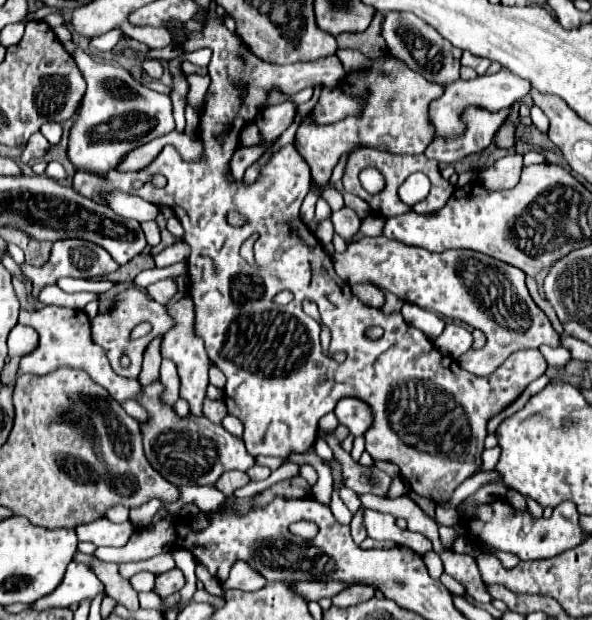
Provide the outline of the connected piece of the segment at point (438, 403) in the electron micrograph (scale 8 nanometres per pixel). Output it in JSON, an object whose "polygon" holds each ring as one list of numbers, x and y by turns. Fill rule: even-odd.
{"polygon":[[217,19,205,21,205,29,201,33,191,33,187,37,185,41,187,51,195,51,201,47,209,47,213,51,209,63,211,85,205,95,205,107,201,109,201,125,199,125,199,137,205,145,205,159,201,163,187,163,179,157,175,147,165,145,163,151,147,167,139,171,123,173,113,169,107,171,103,177,77,171,73,177,73,189,83,197,93,199,101,205,107,203,103,197,105,193,121,191,121,193,143,197,149,203,169,205,173,209,175,217,181,221,185,229,185,241,191,245,187,273,191,279,189,293,195,303,197,335,203,337,211,363,217,365,227,377,225,405,231,415,243,421,245,425,243,441,251,455,273,455,287,461,291,453,303,453,309,445,315,443,317,421,325,413,333,411,335,403,341,397,359,397,365,403,369,403,375,413,375,423,365,433,367,453,377,461,395,463,401,471,401,477,407,479,411,491,415,491,417,495,427,497,435,503,449,503,453,491,467,477,475,475,481,469,481,453,485,449,483,441,487,437,489,419,505,411,525,391,525,387,531,381,535,381,545,373,547,363,543,355,537,349,515,351,488,378,477,377,461,369,455,359,441,355,419,329,407,323,405,327,399,327,397,323,403,321,401,313,383,315,381,309,373,309,361,303,351,293,351,287,341,277,337,277,331,257,323,251,323,245,317,241,317,237,309,231,309,227,299,217,299,207,305,195,309,193,311,171,305,159,297,155,297,149,293,145,287,145,281,151,277,151,271,157,271,161,261,169,259,179,251,187,245,187,243,183,235,183,235,179,231,181,225,179,229,161,237,149,239,131,245,123,251,123,257,117,257,111,265,107,267,89,279,87,283,93,295,93,303,87,313,87,319,83,325,87,335,87,339,79,345,75,345,69,335,55,317,61,307,61,307,63,293,63,293,65,265,63,257,59,245,47,245,43,241,43,241,37,237,33,231,33],[153,173,161,173,167,179,165,187,151,185],[133,181,141,181,143,185,139,189,133,189,131,187],[231,211,245,215,247,221,243,227,233,227,227,223,227,215],[253,235,257,237,253,243,255,257,253,263,247,263,241,257,239,249],[283,289,293,293,293,301,287,305,275,305,271,299,275,297,275,293],[305,299,317,303,319,321,307,317,307,313,303,311,301,301],[323,325,331,331,331,343,327,351,323,351,319,341,319,333],[371,327,383,327,385,333,373,341,367,337,367,329],[339,351,345,353,343,363,333,359,333,353]]}

